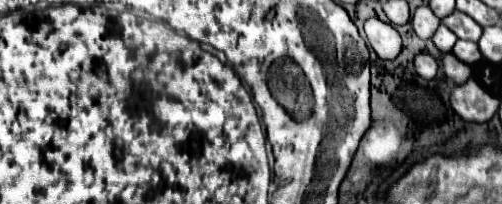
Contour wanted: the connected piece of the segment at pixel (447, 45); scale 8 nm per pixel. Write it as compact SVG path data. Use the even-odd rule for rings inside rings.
M441 23L439 27L437 27L437 31L435 31L435 35L433 35L433 39L431 39L433 43L435 43L435 47L439 49L439 51L443 51L443 53L447 53L447 51L451 51L453 49L453 45L455 45L455 41L457 41L457 37Z

